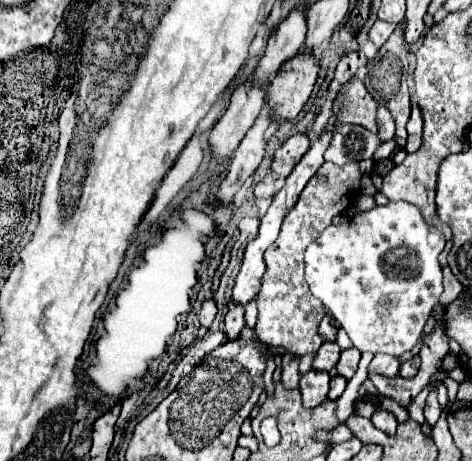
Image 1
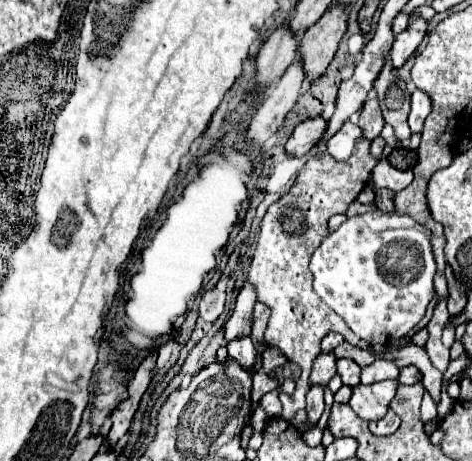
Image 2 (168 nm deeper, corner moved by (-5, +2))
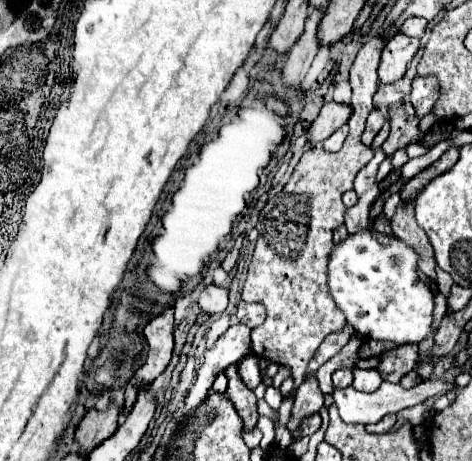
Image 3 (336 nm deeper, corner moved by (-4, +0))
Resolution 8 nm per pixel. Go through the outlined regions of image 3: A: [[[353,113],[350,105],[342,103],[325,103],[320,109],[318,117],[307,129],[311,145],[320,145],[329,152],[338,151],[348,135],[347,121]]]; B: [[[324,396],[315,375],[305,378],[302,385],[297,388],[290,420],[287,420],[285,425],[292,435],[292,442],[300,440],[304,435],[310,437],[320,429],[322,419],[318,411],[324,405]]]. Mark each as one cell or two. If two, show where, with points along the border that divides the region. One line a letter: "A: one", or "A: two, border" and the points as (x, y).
A: two, border (346, 124), (340, 126), (319, 144)
B: two, border (317, 414), (310, 415), (300, 424), (299, 431), (303, 435)

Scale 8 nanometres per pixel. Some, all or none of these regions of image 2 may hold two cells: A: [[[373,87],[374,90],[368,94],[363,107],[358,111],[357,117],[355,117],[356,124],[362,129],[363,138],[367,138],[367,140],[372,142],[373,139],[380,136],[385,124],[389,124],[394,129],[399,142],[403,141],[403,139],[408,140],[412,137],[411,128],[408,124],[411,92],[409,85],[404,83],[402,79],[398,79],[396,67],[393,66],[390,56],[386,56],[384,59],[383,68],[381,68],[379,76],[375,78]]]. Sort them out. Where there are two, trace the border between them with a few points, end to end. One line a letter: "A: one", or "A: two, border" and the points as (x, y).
A: two, border (373, 90), (382, 119), (386, 123)

